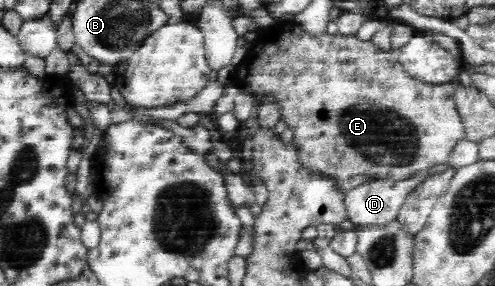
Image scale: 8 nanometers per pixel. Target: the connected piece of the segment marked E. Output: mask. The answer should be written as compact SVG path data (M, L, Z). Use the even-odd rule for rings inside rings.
M280 20L273 27L262 28L242 62L234 67L229 83L233 83L238 93L244 93L253 107L265 107L265 101L274 101L275 106L270 109L278 114L278 121L285 123L289 131L293 131L292 146L297 154L297 163L302 171L309 176L323 176L333 180L336 190L345 195L359 185L379 179L403 180L409 179L417 171L439 164L447 164L451 148L459 139L464 138L463 124L461 123L454 100L455 85L453 83L431 85L424 81L412 78L405 71L405 66L399 61L400 50L388 52L377 49L370 41L359 41L355 35L331 35L323 32L318 35L304 31L295 21Z

